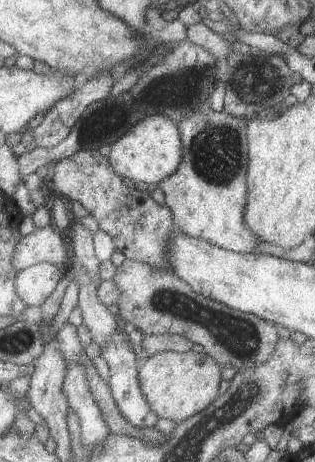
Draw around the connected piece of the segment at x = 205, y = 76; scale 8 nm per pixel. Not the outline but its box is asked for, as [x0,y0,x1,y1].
[16,40,216,175]

